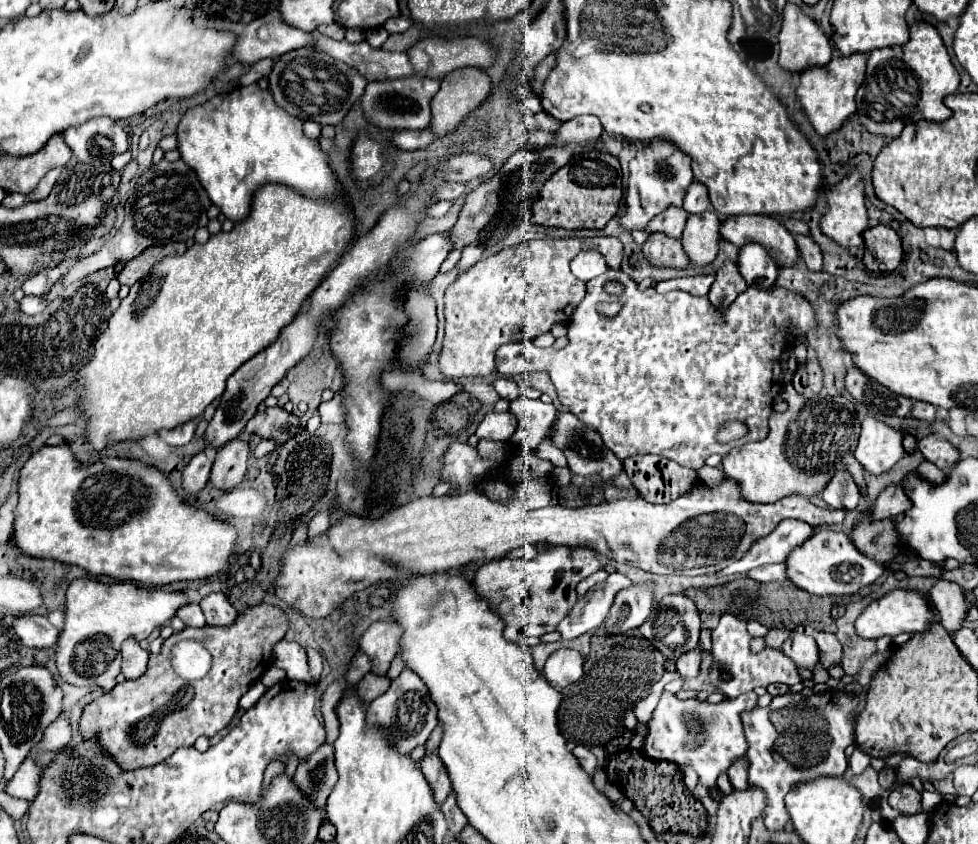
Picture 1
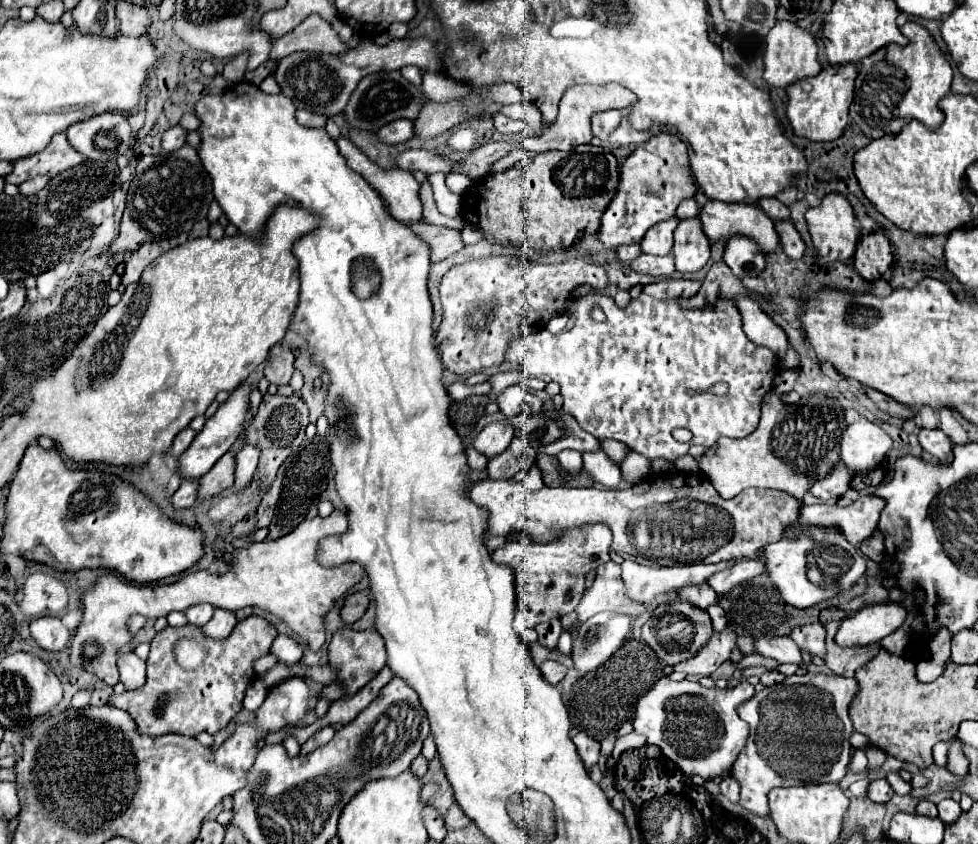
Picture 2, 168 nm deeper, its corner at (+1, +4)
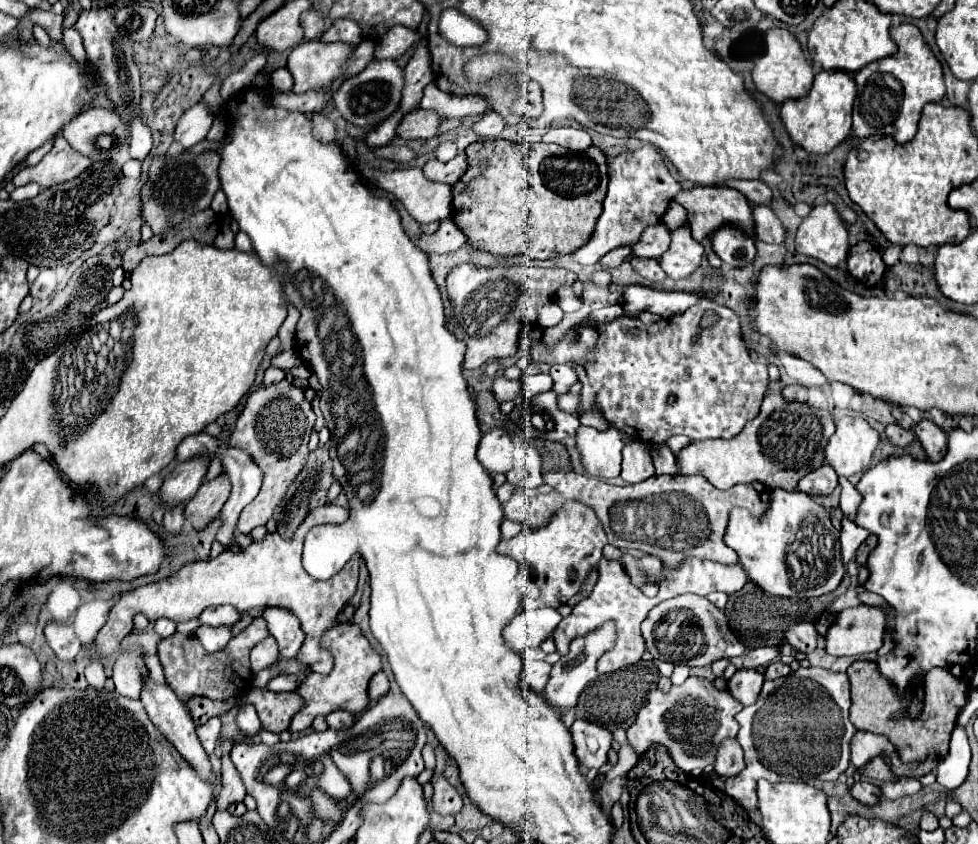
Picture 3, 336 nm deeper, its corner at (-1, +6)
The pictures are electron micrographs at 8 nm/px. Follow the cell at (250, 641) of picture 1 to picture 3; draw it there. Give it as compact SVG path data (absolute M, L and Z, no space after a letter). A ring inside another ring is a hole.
M255 617L253 623L243 629L237 637L233 637L223 651L209 653L203 649L197 637L187 637L181 633L173 633L171 637L165 637L157 645L157 653L165 671L167 685L175 691L175 695L187 705L193 697L207 697L207 699L219 699L227 701L229 697L237 695L241 689L245 689L251 681L251 667L249 667L249 651L261 643L265 637L269 637L267 621L263 617Z

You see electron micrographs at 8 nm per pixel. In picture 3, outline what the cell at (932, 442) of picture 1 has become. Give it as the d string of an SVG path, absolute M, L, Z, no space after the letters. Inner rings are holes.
M921 421L915 425L915 433L917 439L921 441L923 449L927 451L931 461L939 461L945 457L947 453L947 433L943 429L939 429L933 421Z

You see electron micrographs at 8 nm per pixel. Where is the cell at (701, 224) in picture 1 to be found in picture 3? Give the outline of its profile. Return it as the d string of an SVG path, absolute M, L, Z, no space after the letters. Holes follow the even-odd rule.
M683 225L673 231L671 247L669 251L665 251L663 257L659 257L659 263L671 279L683 279L689 277L701 265L703 253L705 249L699 241L691 237L689 225Z

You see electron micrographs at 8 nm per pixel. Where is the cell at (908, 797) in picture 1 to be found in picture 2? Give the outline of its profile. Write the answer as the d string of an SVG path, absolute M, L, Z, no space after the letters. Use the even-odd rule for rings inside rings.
M885 779L871 781L867 789L867 799L871 799L873 803L887 803L891 797L893 797L893 789Z

